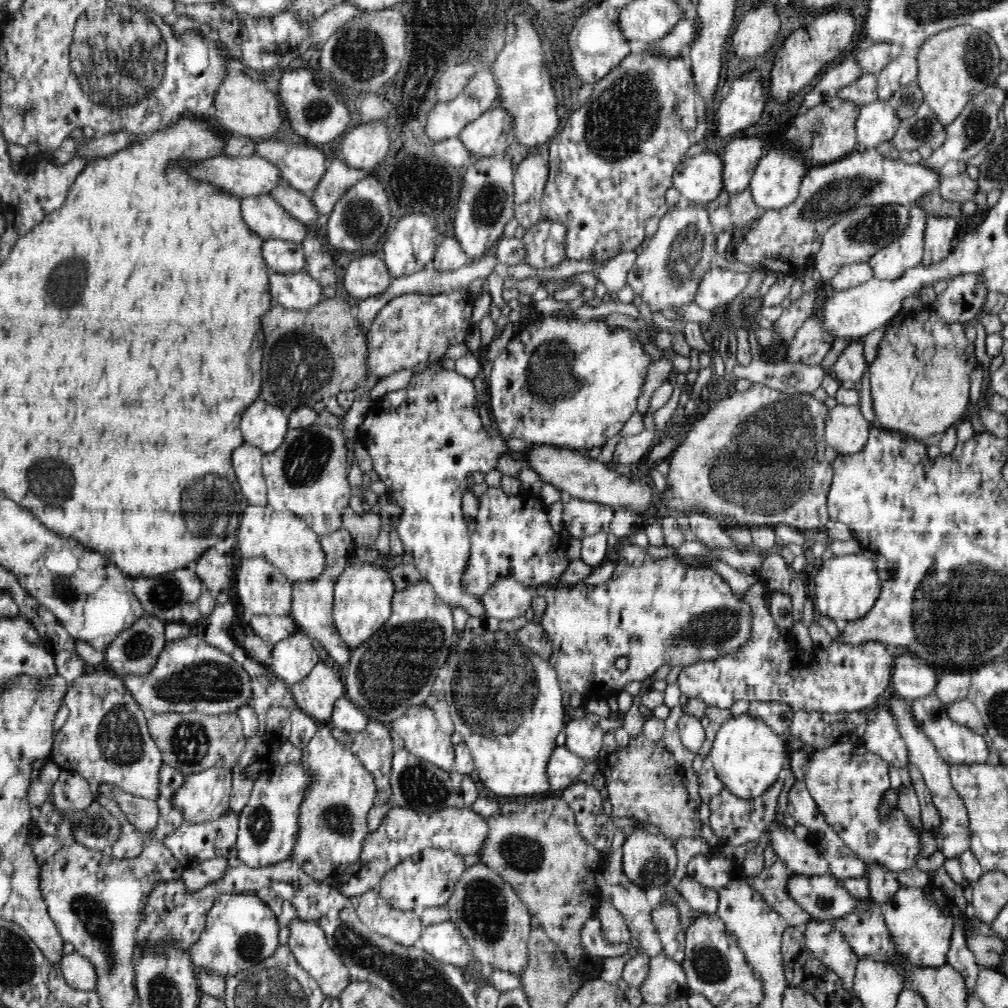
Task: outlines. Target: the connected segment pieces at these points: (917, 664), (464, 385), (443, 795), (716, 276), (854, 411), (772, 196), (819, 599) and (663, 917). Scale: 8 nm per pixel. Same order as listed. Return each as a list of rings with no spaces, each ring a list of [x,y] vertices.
[[[912,654],[895,657],[891,681],[894,695],[910,702],[934,693],[937,684],[932,667]]]
[[[449,364],[440,372],[426,370],[415,374],[407,388],[380,397],[380,402],[372,404],[374,408],[366,412],[363,424],[357,433],[357,439],[365,446],[373,461],[380,480],[402,509],[402,514],[390,519],[398,532],[405,553],[412,554],[414,564],[424,581],[428,581],[436,591],[438,598],[450,608],[464,608],[471,617],[485,613],[481,599],[467,594],[462,585],[462,574],[470,558],[471,524],[462,513],[462,497],[468,488],[468,478],[473,472],[488,473],[497,467],[500,458],[506,453],[522,466],[529,466],[527,458],[520,452],[509,449],[504,438],[497,431],[484,430],[480,419],[477,395],[472,379],[455,372]]]
[[[406,748],[394,751],[389,783],[396,806],[422,813],[434,813],[444,808],[470,809],[478,798],[478,788],[470,775],[442,770],[414,756]]]
[[[714,265],[701,278],[698,294],[695,294],[693,302],[710,311],[724,304],[728,306],[746,288],[749,280],[748,272],[722,269]]]
[[[837,405],[826,417],[826,443],[840,455],[858,454],[867,444],[871,426],[859,405]]]
[[[778,145],[767,149],[758,161],[748,186],[760,212],[779,209],[794,202],[798,197],[802,179],[808,171],[808,165],[798,157],[798,153],[794,153],[794,149],[786,149],[786,146]]]
[[[834,555],[825,560],[814,579],[814,596],[816,596],[814,609],[840,623],[866,616],[882,590],[883,582],[880,581],[878,571],[874,562],[866,556]]]
[[[660,902],[653,908],[652,921],[657,927],[665,955],[681,964],[685,957],[685,931],[680,928],[676,907]]]

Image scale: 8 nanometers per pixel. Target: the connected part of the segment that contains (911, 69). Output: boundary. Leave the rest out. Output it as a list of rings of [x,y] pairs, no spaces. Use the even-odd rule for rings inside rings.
[[[906,54],[896,56],[876,74],[877,98],[888,101],[897,90],[904,88],[913,80],[917,80],[917,74],[917,57],[906,56]]]

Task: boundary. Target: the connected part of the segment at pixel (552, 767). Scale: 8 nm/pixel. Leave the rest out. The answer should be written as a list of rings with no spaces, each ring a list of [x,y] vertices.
[[[557,745],[546,764],[550,791],[561,793],[568,785],[577,782],[587,761],[568,750],[566,745]]]

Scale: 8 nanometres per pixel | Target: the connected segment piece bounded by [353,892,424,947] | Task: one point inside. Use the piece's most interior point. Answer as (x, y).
(403, 927)

